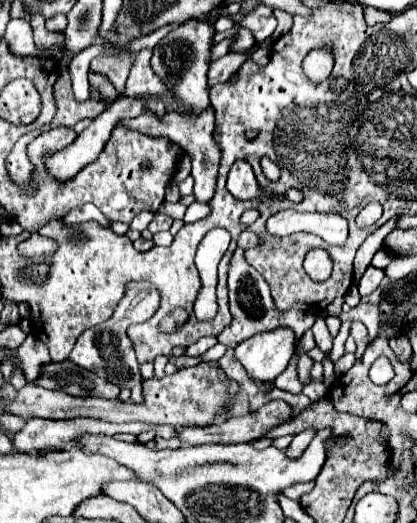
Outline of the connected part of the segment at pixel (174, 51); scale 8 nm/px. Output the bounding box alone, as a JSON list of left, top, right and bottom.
[152,19,214,113]

